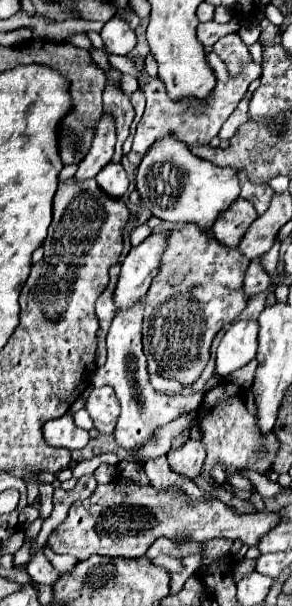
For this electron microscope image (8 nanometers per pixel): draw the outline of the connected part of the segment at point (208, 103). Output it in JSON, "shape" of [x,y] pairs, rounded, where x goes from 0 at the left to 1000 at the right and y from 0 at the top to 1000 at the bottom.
{"shape":[[[716,87],[709,104],[743,127],[743,140],[729,144],[716,160],[668,163],[668,167],[634,167],[634,163],[592,167],[592,163],[579,163],[579,157],[565,153],[565,144],[551,140],[545,124],[517,127],[503,117],[483,117],[476,140],[497,150],[503,177],[497,177],[483,200],[469,203],[469,219],[455,226],[455,249],[469,249],[476,256],[497,256],[503,246],[524,239],[524,233],[558,226],[558,223],[592,223],[599,229],[634,233],[640,239],[716,239],[716,233],[750,219],[757,206],[777,200],[777,193],[812,177],[812,170],[839,160],[853,137],[873,134],[873,127],[887,127],[887,124],[866,114],[853,114],[818,127],[784,127],[771,104],[743,94],[743,87]]]}

